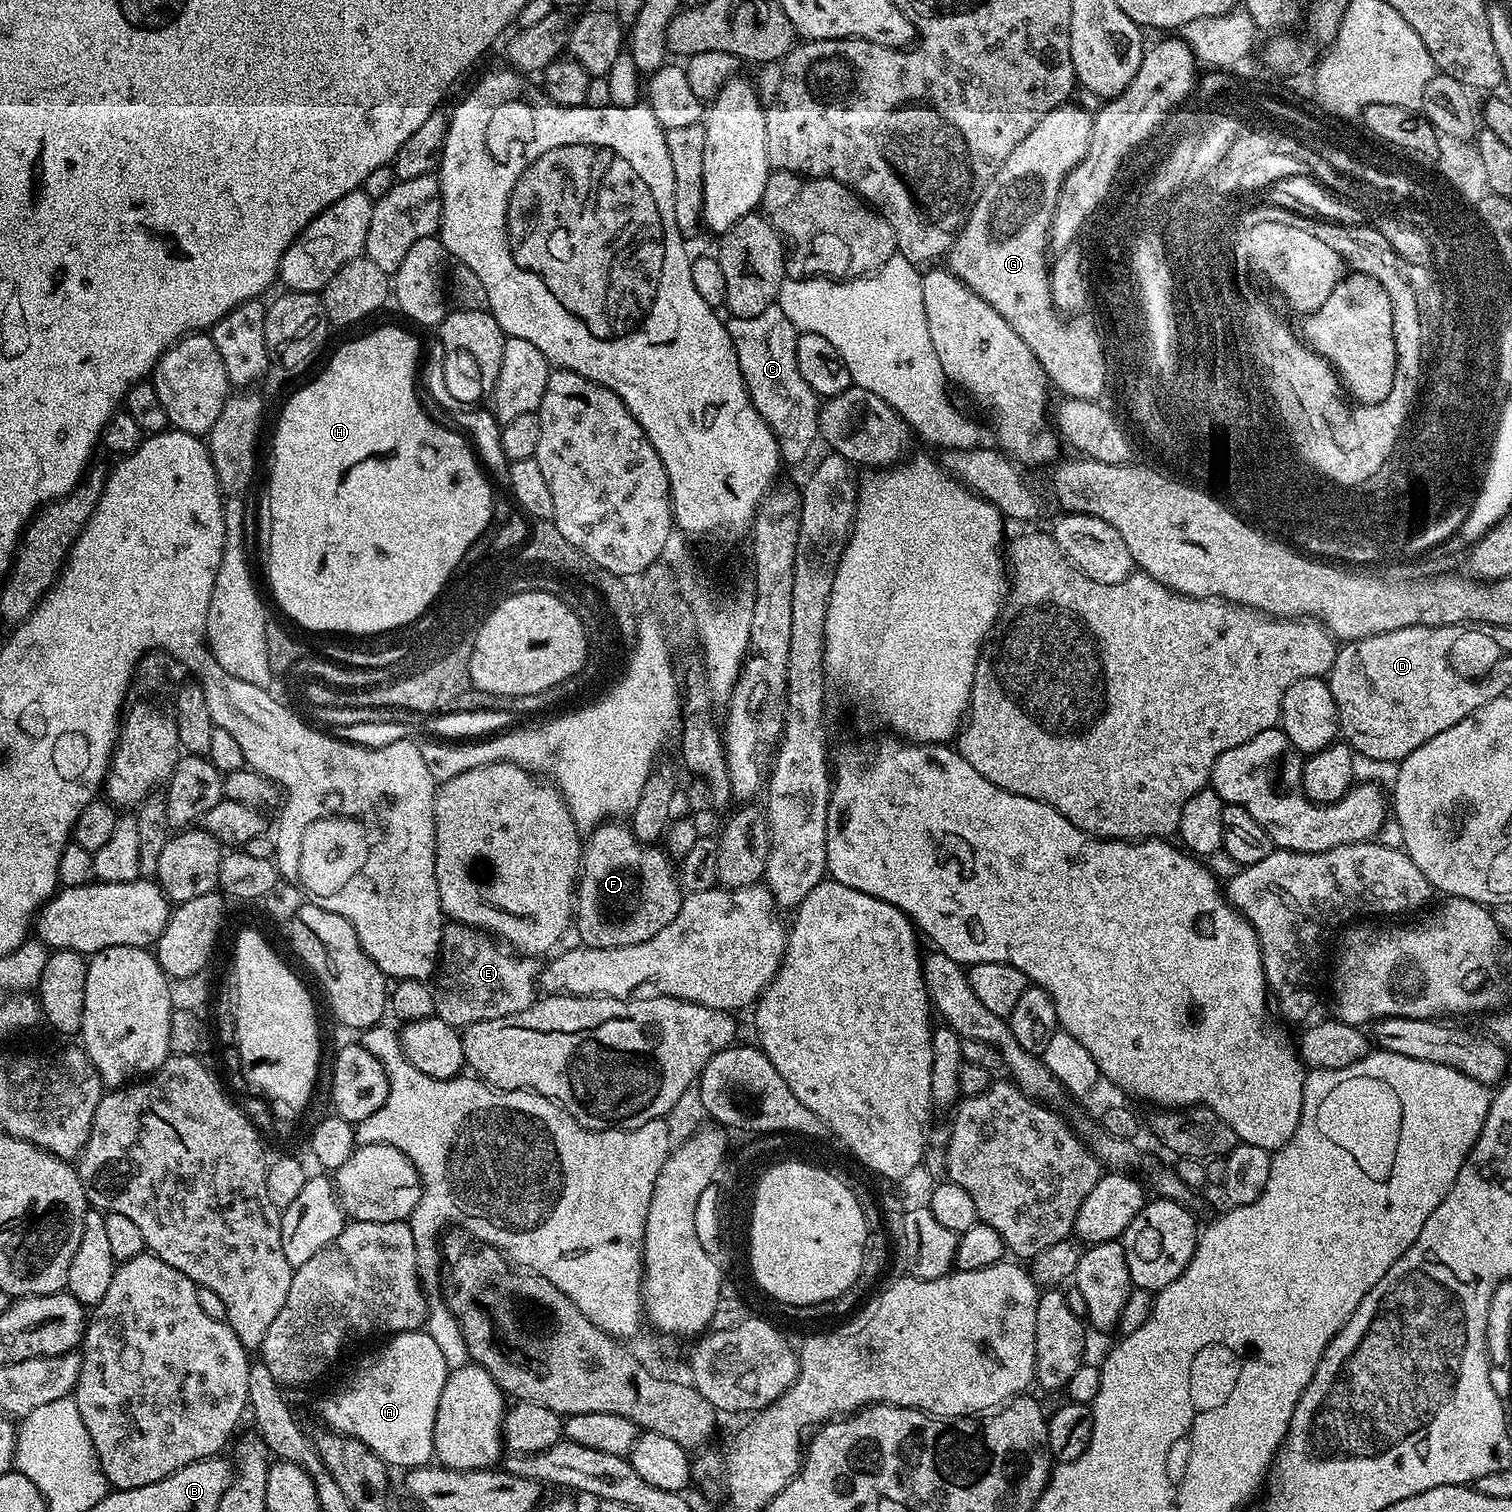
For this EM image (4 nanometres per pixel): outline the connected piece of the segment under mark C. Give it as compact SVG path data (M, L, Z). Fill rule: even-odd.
M779 304L767 307L762 314L755 315L754 318L738 319L729 317L726 322L728 333L730 334L732 345L738 356L739 369L742 370L743 380L747 384L748 393L754 402L755 409L768 425L771 432L779 442L780 452L783 461L788 465L798 464L805 460L814 442L819 439L820 400L816 392L810 389L806 380L799 373L797 362L797 338L799 332L790 318L786 317Z

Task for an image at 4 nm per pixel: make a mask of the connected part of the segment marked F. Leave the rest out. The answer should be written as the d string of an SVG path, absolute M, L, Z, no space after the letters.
M605 822L592 829L582 852L582 863L574 893L574 932L581 936L590 948L617 948L634 946L654 938L678 914L682 889L677 865L663 847L644 844L632 833L631 827L624 828L620 822Z

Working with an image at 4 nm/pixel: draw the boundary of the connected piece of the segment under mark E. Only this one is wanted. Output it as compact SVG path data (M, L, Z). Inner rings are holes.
M449 923L440 939L440 959L434 973L436 984L434 983L432 993L436 1007L435 1016L451 1028L463 1030L474 1022L486 1022L494 1018L506 1018L506 1014L518 1014L518 1010L526 1010L537 999L540 970L541 965L533 957L521 956L501 946L487 931L471 924Z

